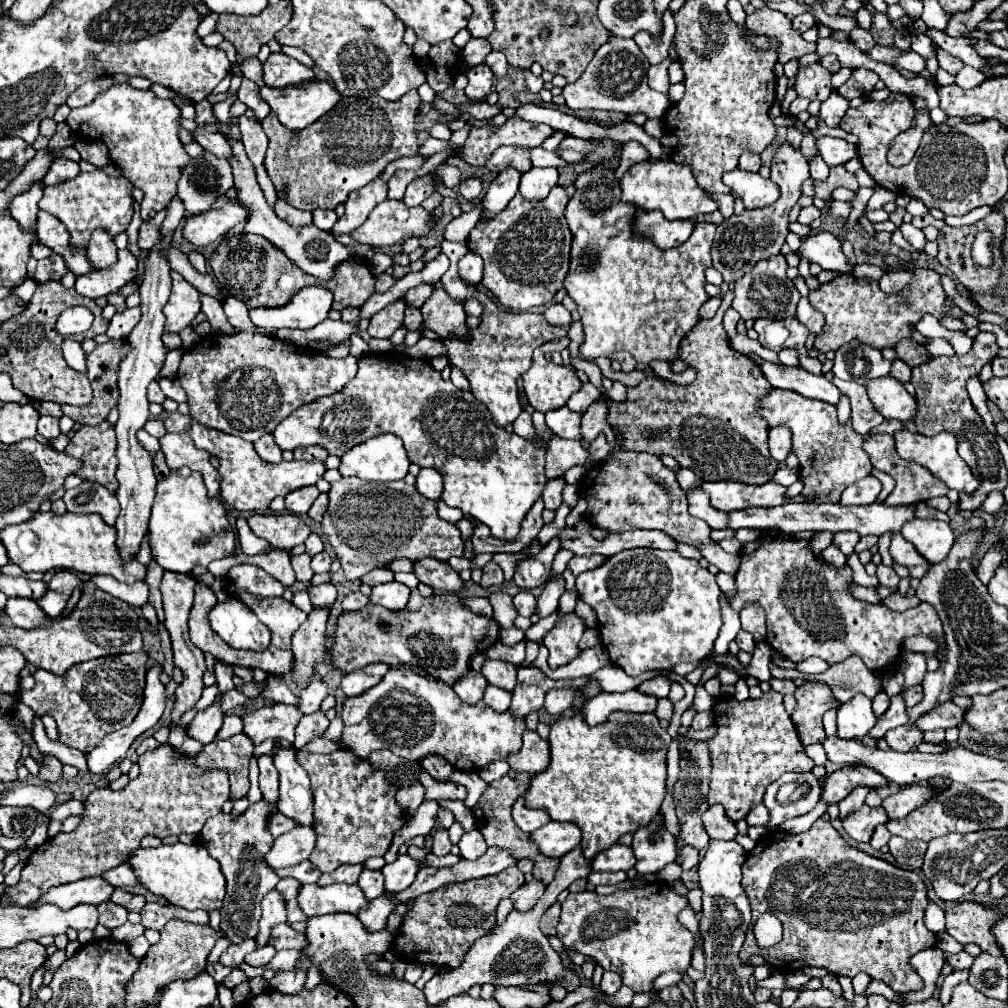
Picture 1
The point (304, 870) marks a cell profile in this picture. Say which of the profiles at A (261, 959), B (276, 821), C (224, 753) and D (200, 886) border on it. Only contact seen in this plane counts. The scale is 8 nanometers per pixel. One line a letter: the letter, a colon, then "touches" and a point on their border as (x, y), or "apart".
A: apart
B: apart
C: apart
D: apart

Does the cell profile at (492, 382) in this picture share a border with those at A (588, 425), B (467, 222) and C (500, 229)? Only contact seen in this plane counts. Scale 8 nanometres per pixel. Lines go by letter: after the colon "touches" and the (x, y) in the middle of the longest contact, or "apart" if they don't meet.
A: apart
B: touches (455, 240)
C: touches (517, 310)

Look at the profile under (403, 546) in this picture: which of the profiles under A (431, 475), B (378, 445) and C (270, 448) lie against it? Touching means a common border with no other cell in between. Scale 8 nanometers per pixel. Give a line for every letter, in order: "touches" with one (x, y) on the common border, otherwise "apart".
A: touches (423, 496)
B: touches (371, 480)
C: apart

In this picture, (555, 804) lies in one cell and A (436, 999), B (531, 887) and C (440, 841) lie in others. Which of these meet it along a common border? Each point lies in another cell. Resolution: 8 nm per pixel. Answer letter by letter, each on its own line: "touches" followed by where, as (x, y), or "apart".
A: touches (583, 854)
B: apart
C: apart

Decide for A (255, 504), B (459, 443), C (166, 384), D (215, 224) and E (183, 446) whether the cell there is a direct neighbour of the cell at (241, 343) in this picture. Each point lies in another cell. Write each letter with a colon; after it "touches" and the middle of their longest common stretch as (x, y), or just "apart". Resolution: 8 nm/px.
A: touches (220, 430)
B: touches (318, 398)
C: touches (182, 388)
D: apart
E: apart

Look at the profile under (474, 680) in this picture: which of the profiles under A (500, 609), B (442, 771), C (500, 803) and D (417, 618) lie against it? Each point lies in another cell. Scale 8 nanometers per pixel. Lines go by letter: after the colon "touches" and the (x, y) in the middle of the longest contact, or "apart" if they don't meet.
A: apart
B: apart
C: apart
D: touches (460, 675)

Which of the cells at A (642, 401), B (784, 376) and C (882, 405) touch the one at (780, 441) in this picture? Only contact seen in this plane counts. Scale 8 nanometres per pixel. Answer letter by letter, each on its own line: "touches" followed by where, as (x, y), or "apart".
A: touches (769, 448)
B: apart
C: apart

